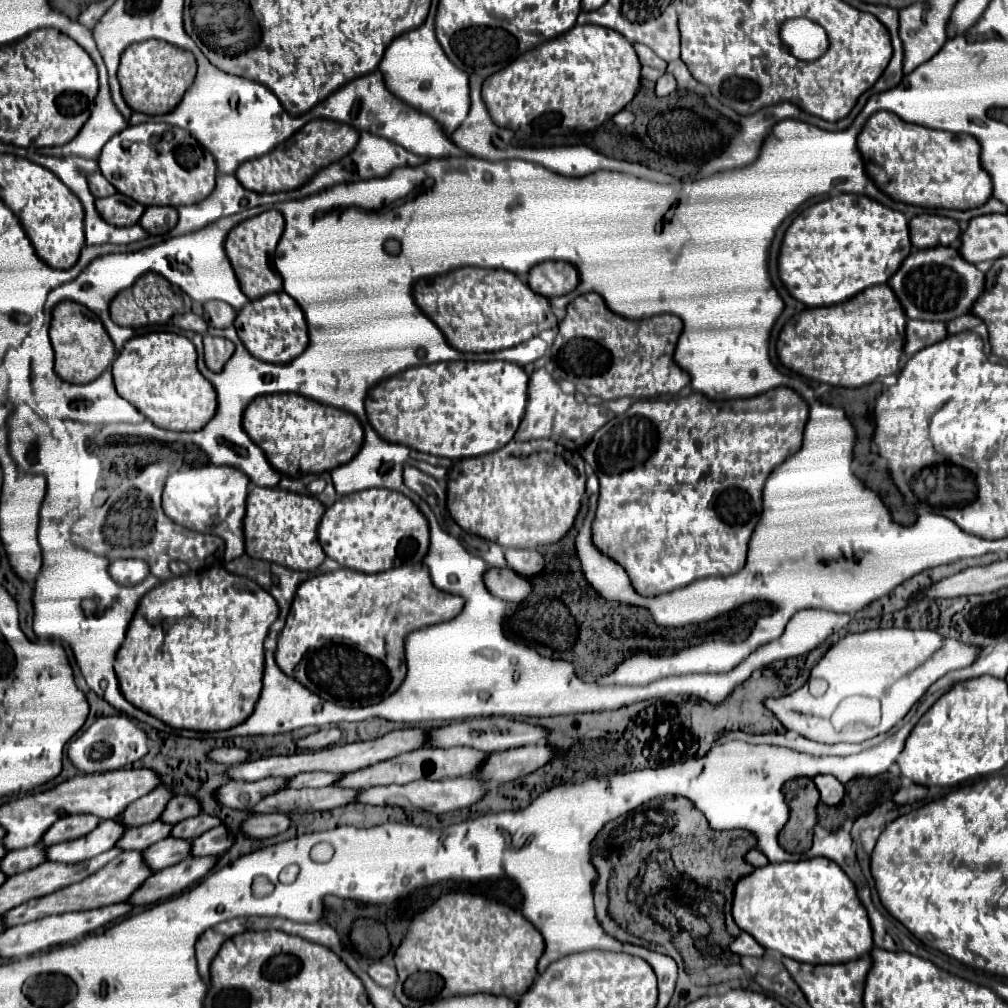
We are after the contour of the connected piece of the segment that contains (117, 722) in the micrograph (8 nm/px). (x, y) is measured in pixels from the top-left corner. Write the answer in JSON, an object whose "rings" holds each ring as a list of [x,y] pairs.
{"rings":[[[112,715],[112,717],[98,719],[76,741],[72,741],[70,749],[68,749],[70,761],[84,773],[122,769],[122,767],[128,767],[134,761],[142,759],[146,753],[148,753],[148,737],[146,737],[146,733],[142,729],[138,729],[124,715]]]}

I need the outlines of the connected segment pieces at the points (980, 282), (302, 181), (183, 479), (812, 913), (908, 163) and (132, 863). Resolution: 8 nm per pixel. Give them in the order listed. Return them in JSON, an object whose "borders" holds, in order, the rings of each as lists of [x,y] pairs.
{"borders":[[[[932,247],[914,249],[900,269],[892,275],[888,285],[900,299],[908,319],[926,319],[948,323],[968,311],[972,311],[980,291],[984,291],[986,275],[972,263],[968,263],[956,247]]],[[[312,119],[296,135],[292,135],[292,139],[284,141],[280,147],[276,147],[268,155],[242,163],[236,171],[236,179],[248,191],[254,191],[254,193],[292,191],[306,185],[320,169],[346,157],[356,147],[356,143],[358,143],[358,131],[354,127],[332,123],[326,119]]],[[[206,465],[198,469],[186,469],[170,473],[164,493],[162,509],[178,525],[190,527],[200,533],[218,535],[226,541],[226,561],[244,555],[244,527],[242,519],[246,515],[246,497],[248,497],[250,479],[236,467],[216,467]]],[[[826,857],[796,863],[770,863],[762,869],[754,869],[736,883],[732,915],[736,925],[750,933],[764,949],[780,951],[782,955],[804,963],[846,963],[868,955],[874,947],[872,927],[854,883],[834,861]]],[[[890,111],[874,113],[858,135],[858,151],[866,163],[868,175],[894,201],[928,207],[928,209],[974,209],[992,197],[992,179],[980,163],[980,143],[966,133],[936,131],[922,125],[906,123]]],[[[124,851],[112,863],[108,863],[106,867],[102,867],[88,879],[84,879],[76,885],[68,885],[50,895],[32,899],[20,907],[14,907],[12,911],[4,913],[4,921],[8,923],[8,927],[12,927],[12,925],[42,919],[48,915],[60,915],[60,913],[68,913],[68,911],[86,911],[86,909],[96,909],[96,907],[104,907],[110,903],[126,901],[150,875],[152,875],[152,871],[148,871],[148,867],[144,867],[144,859],[140,859],[140,851]]]]}

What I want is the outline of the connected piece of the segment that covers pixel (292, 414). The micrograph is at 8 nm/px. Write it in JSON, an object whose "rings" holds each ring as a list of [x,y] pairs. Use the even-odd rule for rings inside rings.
{"rings":[[[296,393],[256,397],[244,411],[242,427],[264,451],[270,465],[290,477],[332,471],[348,463],[360,451],[364,441],[364,431],[356,415],[316,403]]]}

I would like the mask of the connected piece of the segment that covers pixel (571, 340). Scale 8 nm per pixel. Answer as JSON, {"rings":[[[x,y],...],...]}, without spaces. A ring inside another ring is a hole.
{"rings":[[[584,293],[584,295],[578,295],[578,297],[568,305],[566,317],[564,317],[562,323],[560,323],[560,331],[558,331],[558,337],[556,337],[554,345],[552,345],[552,351],[558,353],[558,359],[562,359],[562,361],[558,361],[558,365],[560,365],[564,371],[568,369],[568,371],[566,371],[566,373],[568,373],[566,379],[570,379],[570,381],[576,385],[576,391],[580,391],[582,395],[596,395],[596,397],[600,397],[602,401],[612,401],[612,399],[620,399],[620,397],[648,399],[648,397],[666,395],[666,393],[676,395],[684,385],[690,383],[690,375],[688,375],[684,369],[680,369],[680,367],[676,365],[676,361],[674,361],[674,349],[676,349],[676,341],[678,341],[680,331],[682,331],[682,321],[680,321],[676,315],[664,313],[664,315],[656,315],[656,317],[648,317],[648,319],[626,319],[626,317],[622,317],[622,315],[610,311],[608,305],[604,303],[604,299],[602,299],[598,293]]]}

